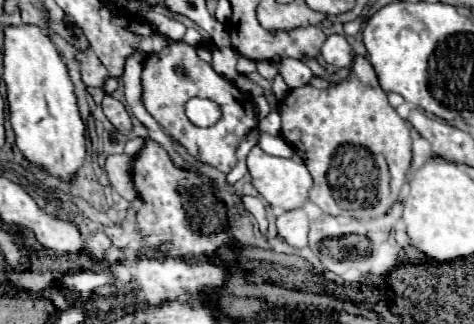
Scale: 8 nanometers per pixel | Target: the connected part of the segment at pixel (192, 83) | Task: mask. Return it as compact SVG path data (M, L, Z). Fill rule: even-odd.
M171 42L169 46L165 46L165 50L145 58L141 86L143 86L143 94L141 94L143 106L175 142L179 142L195 160L209 164L223 174L231 172L231 168L237 164L235 152L239 142L249 130L257 128L257 116L249 96L239 92L233 82L221 78L207 62L197 58L193 46L177 44L177 42ZM177 68L181 72L177 72ZM191 96L203 96L217 102L223 112L221 120L211 128L193 126L183 112L183 106Z

